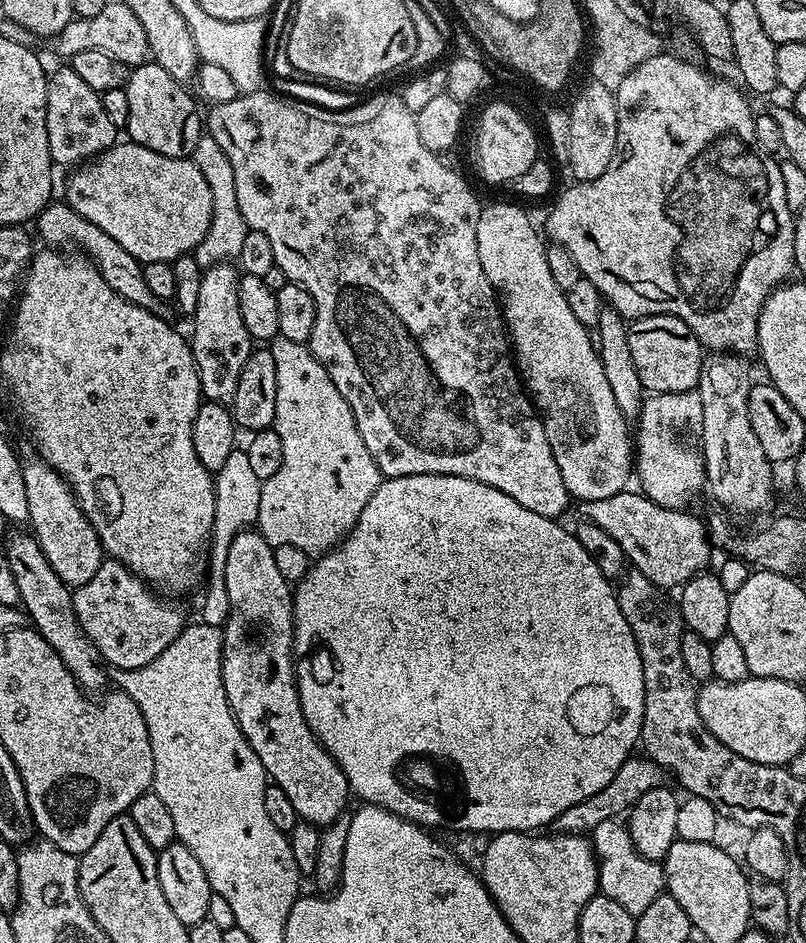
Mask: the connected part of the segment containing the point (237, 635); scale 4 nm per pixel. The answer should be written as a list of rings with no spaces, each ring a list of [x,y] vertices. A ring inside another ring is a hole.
[[[256,530],[240,532],[234,538],[233,545],[230,546],[230,554],[227,555],[225,572],[227,597],[229,599],[229,616],[222,627],[224,634],[224,645],[222,646],[222,686],[226,690],[226,698],[230,702],[230,710],[236,714],[236,721],[246,738],[246,742],[250,742],[250,746],[254,746],[254,754],[258,754],[258,762],[262,762],[269,781],[282,786],[282,790],[286,790],[290,803],[294,806],[294,810],[298,815],[300,815],[303,823],[327,826],[332,824],[334,818],[338,818],[345,811],[344,803],[347,802],[348,796],[350,797],[350,789],[346,774],[342,774],[338,762],[334,762],[332,755],[324,749],[324,745],[321,744],[320,739],[310,730],[310,726],[302,714],[302,702],[296,689],[296,662],[292,650],[292,643],[294,642],[294,618],[292,617],[293,589],[290,587],[290,584],[288,588],[288,580],[284,577],[284,572],[280,569],[280,564],[276,561],[275,555],[277,556],[277,553],[272,545],[268,544],[266,538],[262,538],[259,531]]]

